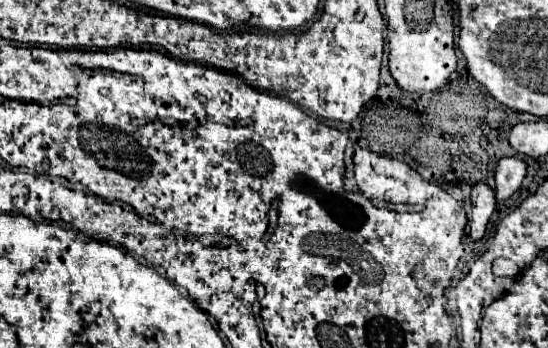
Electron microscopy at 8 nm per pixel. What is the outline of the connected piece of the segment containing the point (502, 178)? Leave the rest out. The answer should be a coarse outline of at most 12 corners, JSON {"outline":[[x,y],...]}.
{"outline":[[503,157],[495,169],[497,201],[521,187],[525,161]]}

